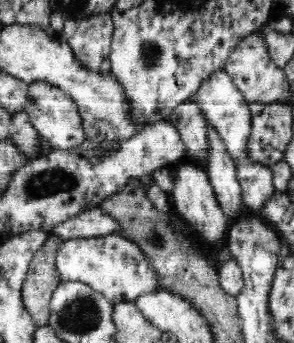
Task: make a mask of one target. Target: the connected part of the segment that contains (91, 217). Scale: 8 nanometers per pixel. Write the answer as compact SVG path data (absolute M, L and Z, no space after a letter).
M99 206L78 212L72 219L59 223L51 233L63 241L116 233L116 221Z

